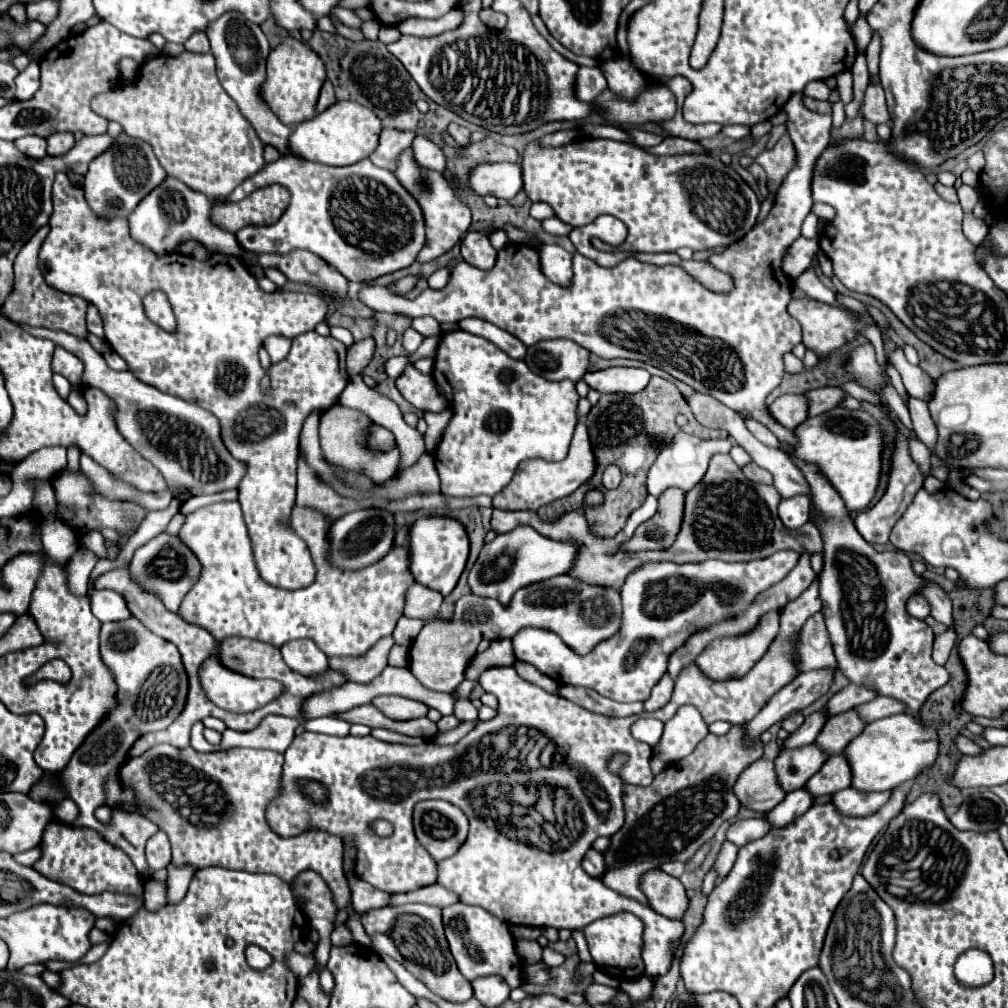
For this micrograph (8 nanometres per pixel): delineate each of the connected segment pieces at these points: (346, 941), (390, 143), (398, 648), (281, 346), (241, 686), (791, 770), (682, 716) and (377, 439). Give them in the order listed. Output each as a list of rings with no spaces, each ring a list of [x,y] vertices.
[[[339,924],[331,932],[331,946],[349,946],[349,944],[353,944],[353,936],[349,934],[349,926]]]
[[[383,130],[381,138],[379,138],[379,146],[377,150],[369,156],[369,160],[379,166],[379,168],[387,168],[393,170],[395,168],[395,158],[407,148],[411,146],[415,134],[411,130]]]
[[[394,644],[388,655],[388,665],[406,668],[409,665],[409,647]]]
[[[269,336],[269,338],[265,340],[265,348],[267,348],[269,356],[271,356],[271,362],[277,364],[277,362],[281,362],[281,360],[289,354],[291,340],[281,338],[281,336]]]
[[[211,656],[203,668],[201,668],[201,684],[203,690],[207,692],[207,696],[211,698],[211,702],[215,702],[219,708],[229,710],[229,712],[253,712],[259,710],[261,706],[273,702],[273,698],[281,696],[283,686],[277,680],[255,680],[255,678],[247,678],[243,674],[225,670],[215,656]]]
[[[813,742],[799,748],[783,748],[775,758],[779,784],[785,792],[803,788],[805,782],[821,770],[829,756]]]
[[[683,706],[679,712],[665,724],[661,742],[655,746],[655,754],[671,764],[679,758],[685,758],[695,746],[709,734],[707,724],[693,706]]]
[[[375,424],[369,430],[367,442],[369,442],[369,448],[373,448],[373,450],[389,450],[393,446],[393,434],[387,428]]]

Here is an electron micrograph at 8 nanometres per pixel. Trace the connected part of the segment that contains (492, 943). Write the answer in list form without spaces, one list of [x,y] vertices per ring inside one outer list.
[[[463,902],[455,904],[455,938],[447,938],[451,954],[459,966],[459,972],[473,982],[479,976],[501,976],[511,988],[523,984],[523,962],[515,952],[515,940],[509,934],[509,926],[497,916],[489,914],[479,906],[467,906]]]

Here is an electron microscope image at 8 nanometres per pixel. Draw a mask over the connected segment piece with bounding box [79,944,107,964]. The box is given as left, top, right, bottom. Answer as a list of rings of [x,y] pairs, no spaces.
[[[107,944],[91,946],[91,950],[85,954],[85,958],[81,958],[81,962],[79,962],[79,964],[93,964],[93,962],[97,962],[97,960],[105,954],[105,950],[107,950]]]

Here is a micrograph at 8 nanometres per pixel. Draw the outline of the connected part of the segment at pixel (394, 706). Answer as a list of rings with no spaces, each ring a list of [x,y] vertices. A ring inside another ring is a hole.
[[[381,696],[375,698],[373,704],[393,720],[405,720],[405,718],[413,720],[413,718],[427,716],[429,712],[429,708],[423,702],[401,698],[401,696]]]

